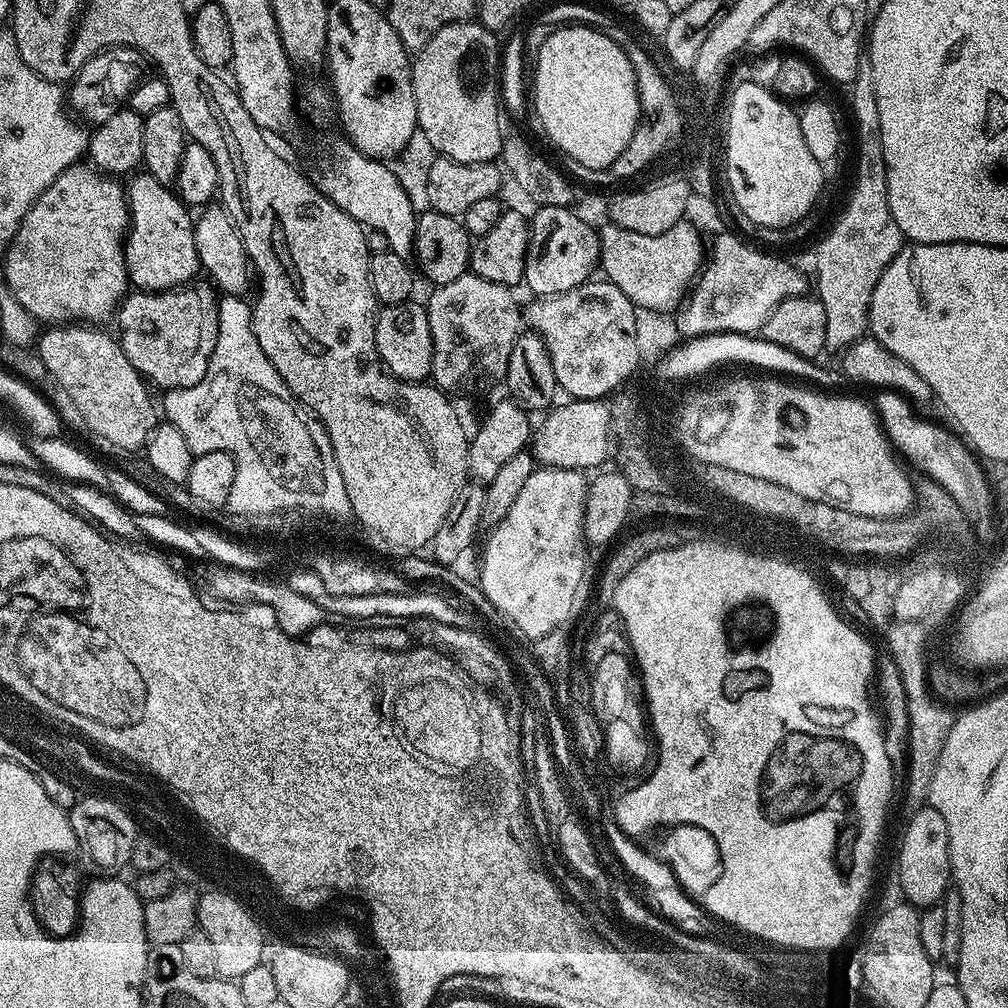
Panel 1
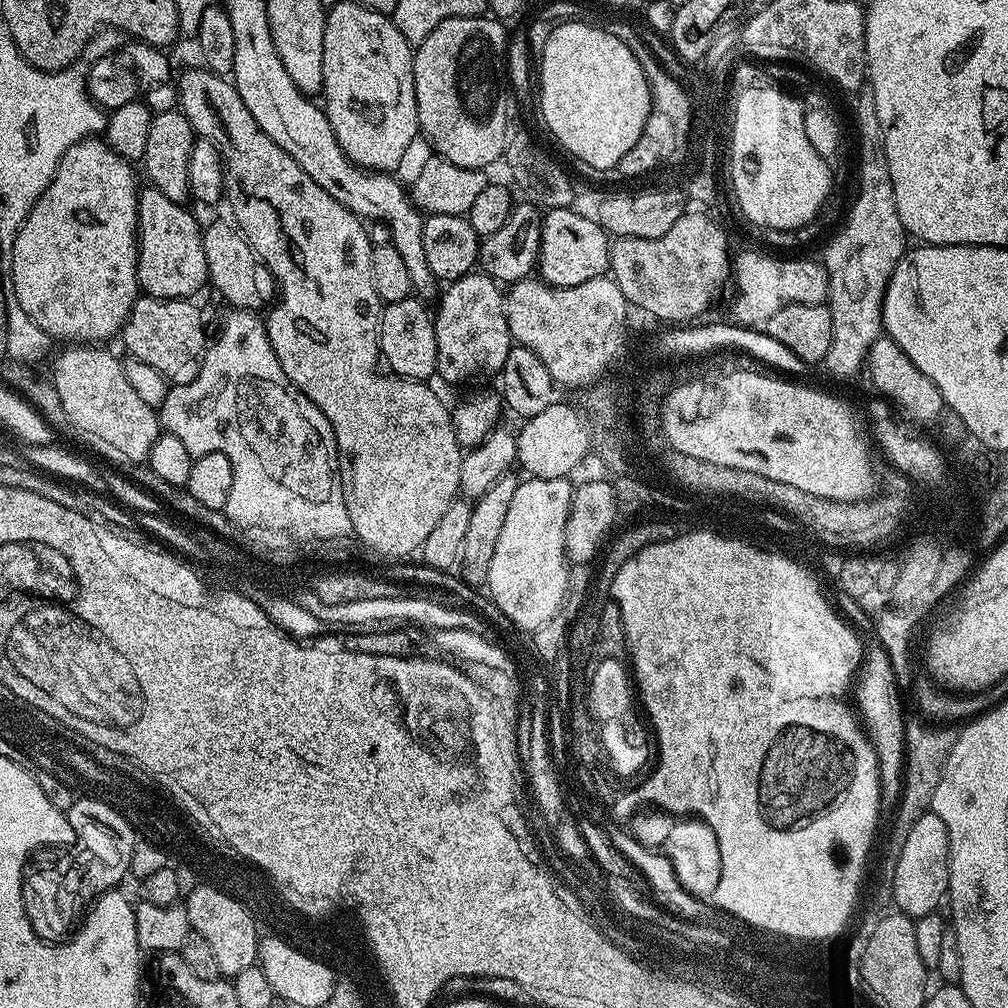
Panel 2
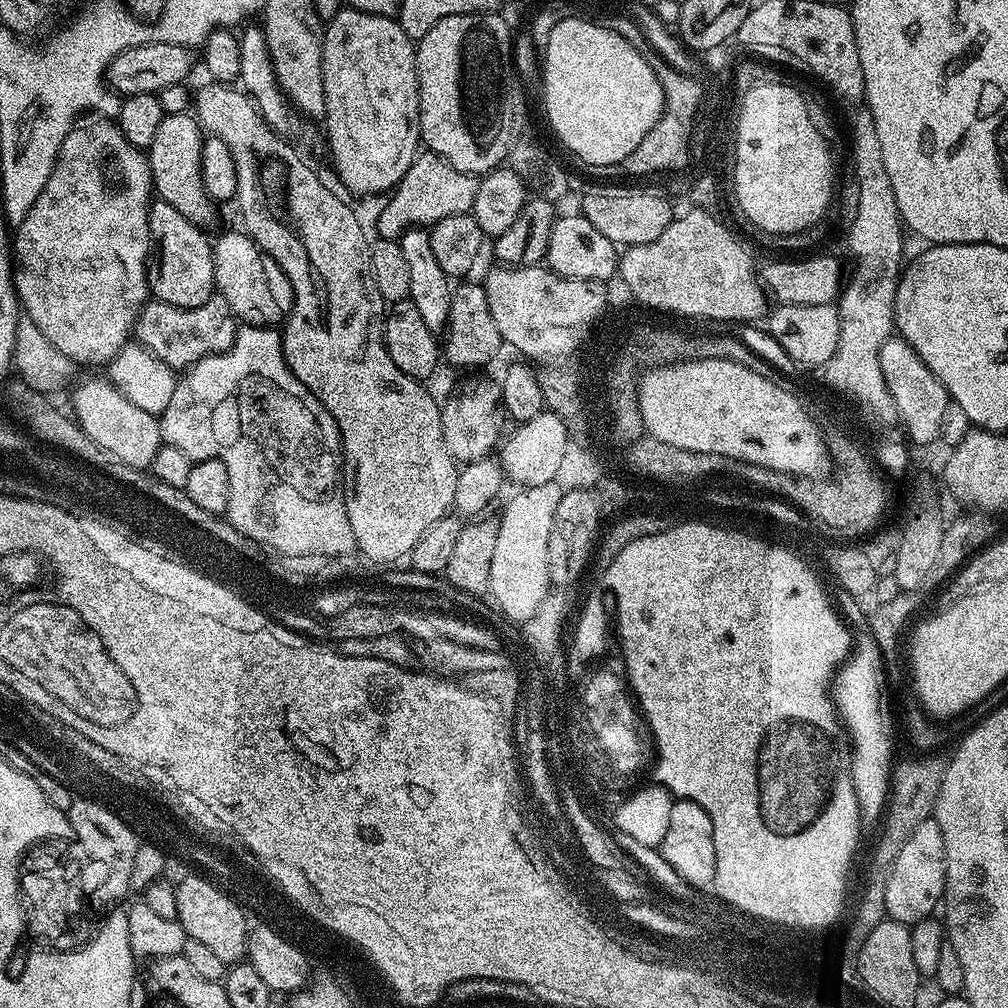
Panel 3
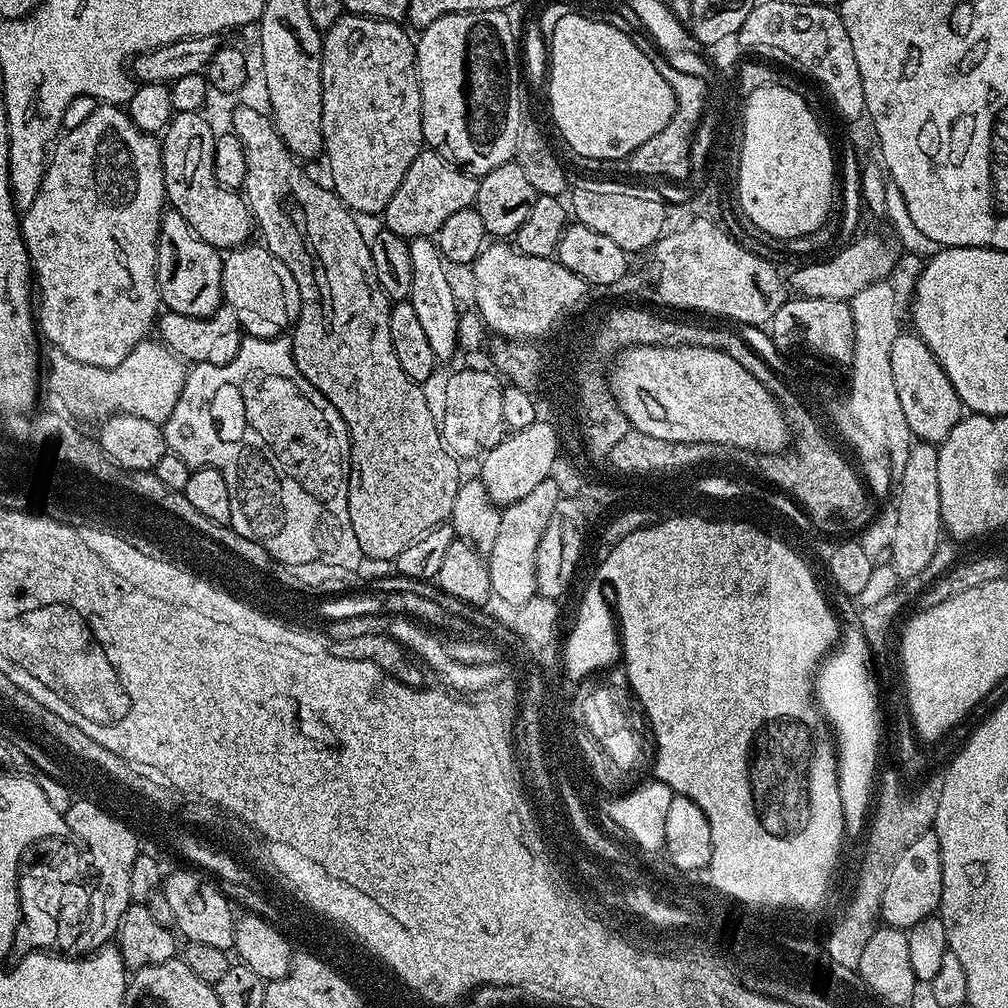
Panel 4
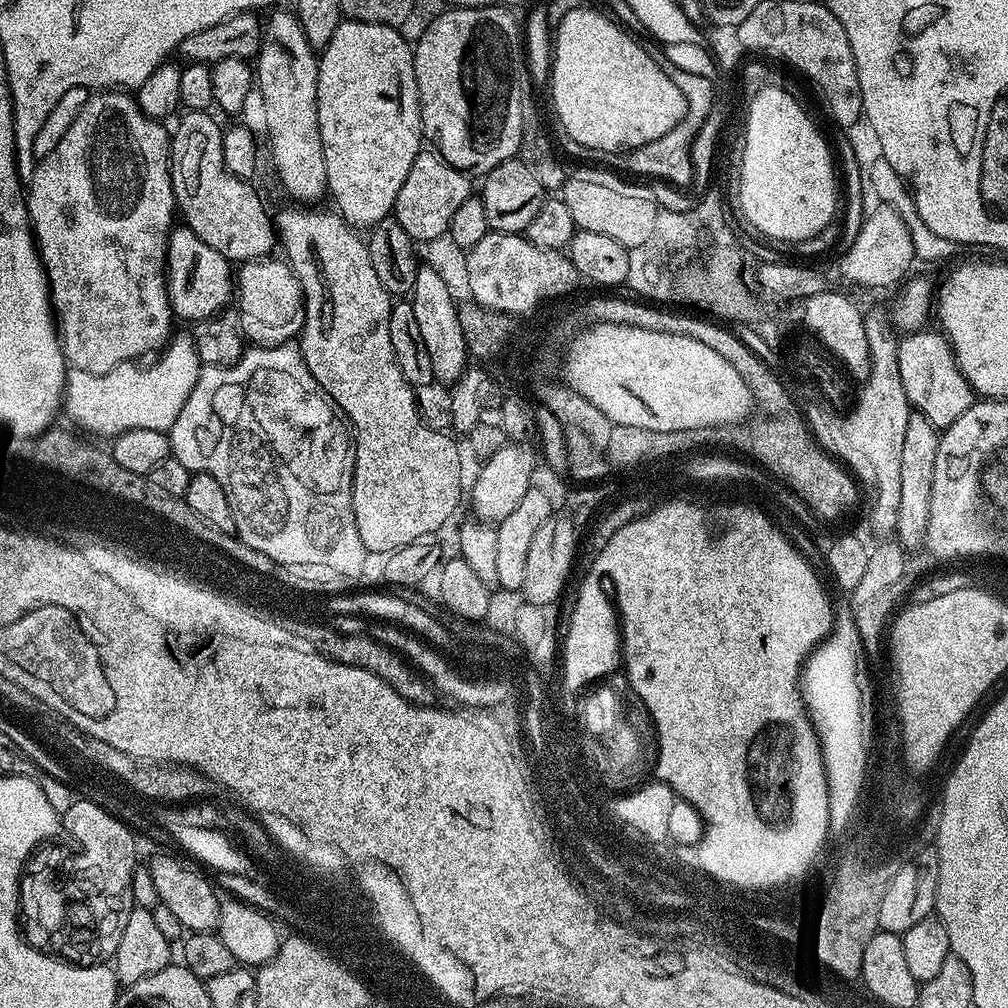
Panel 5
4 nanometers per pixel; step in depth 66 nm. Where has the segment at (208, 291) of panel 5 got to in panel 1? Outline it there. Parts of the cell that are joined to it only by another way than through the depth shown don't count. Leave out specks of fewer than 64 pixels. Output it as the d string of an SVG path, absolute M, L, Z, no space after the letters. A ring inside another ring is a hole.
M140 170L127 181L126 195L128 198L128 234L124 237L124 261L128 271L128 283L133 289L149 292L166 292L180 290L196 275L201 275L198 246L194 246L194 216L187 204L176 195L169 185L158 182L146 170Z

